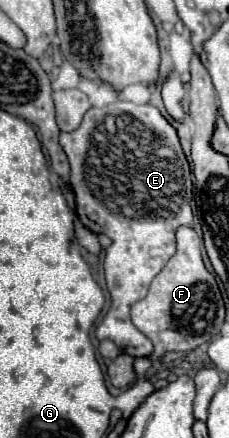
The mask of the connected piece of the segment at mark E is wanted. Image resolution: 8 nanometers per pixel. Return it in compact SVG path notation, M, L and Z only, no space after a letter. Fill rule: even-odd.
M119 100L119 102L113 102L113 104L103 106L103 108L91 108L91 110L85 114L85 118L83 118L83 122L81 122L81 126L79 126L77 130L73 130L73 132L61 132L59 144L61 144L61 148L65 150L65 154L67 154L67 158L69 158L69 164L71 164L71 180L69 180L69 182L71 182L71 188L73 188L73 192L75 192L77 216L79 216L81 224L83 224L85 228L89 228L91 232L95 232L95 234L107 234L107 236L113 240L113 244L105 250L105 280L107 280L107 290L109 290L109 294L111 294L111 306L109 306L109 310L107 310L103 322L97 326L95 336L97 336L99 340L113 340L123 352L127 352L127 354L133 356L133 358L149 356L149 354L153 352L153 344L151 344L151 340L149 340L143 332L139 332L139 330L135 328L135 324L133 324L131 318L129 318L129 308L131 308L131 304L135 304L137 300L143 300L143 298L147 296L147 288L149 288L151 280L163 270L163 266L167 264L167 260L175 254L175 230L177 230L179 226L183 226L183 224L191 224L191 222L193 222L193 212L191 212L191 206L189 206L189 202L191 202L191 190L193 190L191 170L189 170L189 162L187 162L185 154L183 154L183 148L181 148L177 130L163 118L163 114L161 114L155 106L151 106L151 104L139 106L139 104L133 104L133 102L123 102L123 100Z

